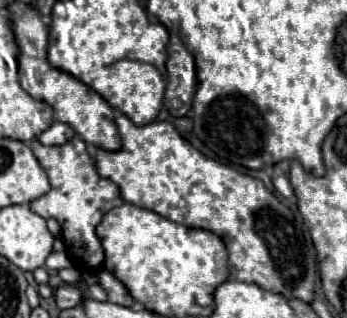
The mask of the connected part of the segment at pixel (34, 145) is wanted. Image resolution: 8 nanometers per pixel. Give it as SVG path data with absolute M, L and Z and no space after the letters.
M73 138L63 146L43 146L39 140L31 142L31 150L43 170L49 176L51 190L41 198L35 198L29 208L37 212L41 218L55 218L61 224L61 236L65 242L65 250L79 270L95 270L103 264L103 248L95 234L95 226L101 222L103 214L111 208L124 203L117 184L105 180L95 170L95 160L91 152L87 152L87 144L81 138Z

